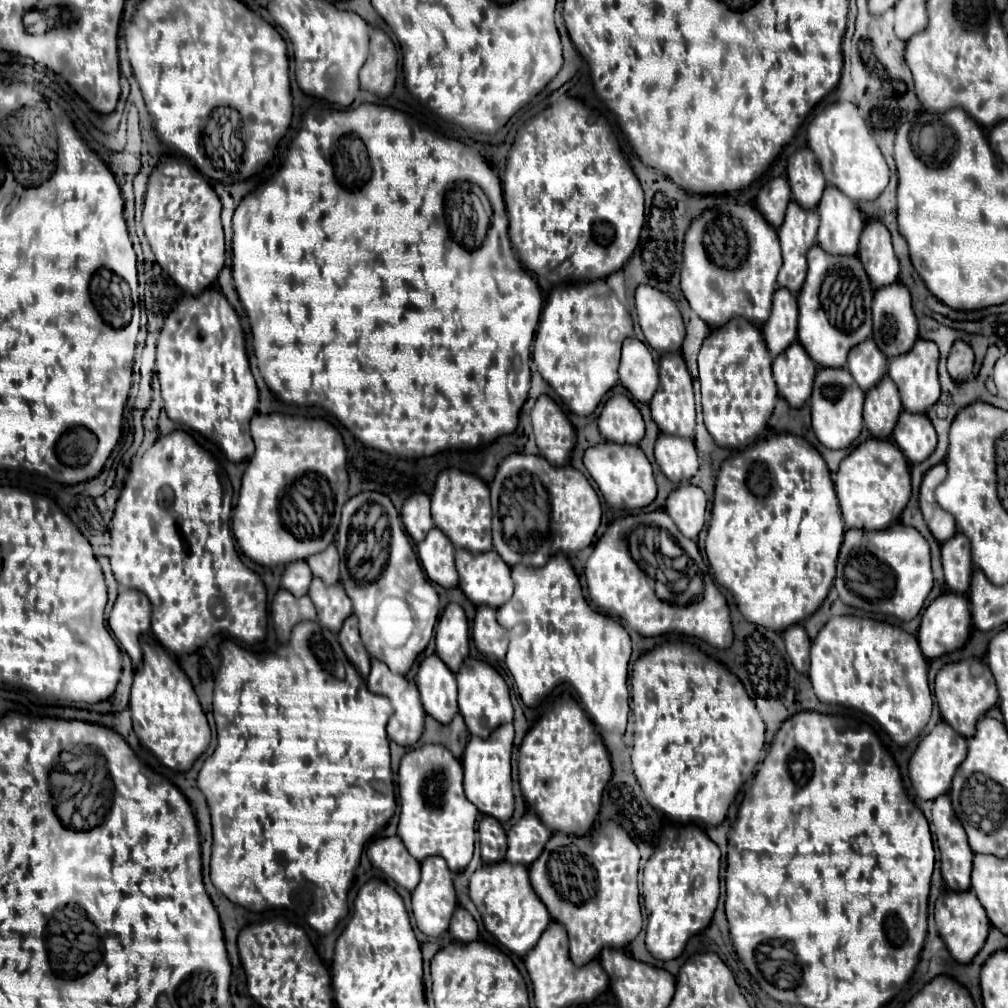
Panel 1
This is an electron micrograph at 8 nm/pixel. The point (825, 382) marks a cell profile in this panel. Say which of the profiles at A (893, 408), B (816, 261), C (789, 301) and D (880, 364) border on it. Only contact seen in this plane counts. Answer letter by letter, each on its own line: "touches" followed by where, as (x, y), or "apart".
A: touches (861, 410)
B: touches (831, 367)
C: apart
D: touches (854, 379)

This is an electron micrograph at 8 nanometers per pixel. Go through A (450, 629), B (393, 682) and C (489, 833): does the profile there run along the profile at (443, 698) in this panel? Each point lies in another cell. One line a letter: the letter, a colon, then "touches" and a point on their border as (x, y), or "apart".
A: touches (444, 663)
B: touches (420, 698)
C: apart

